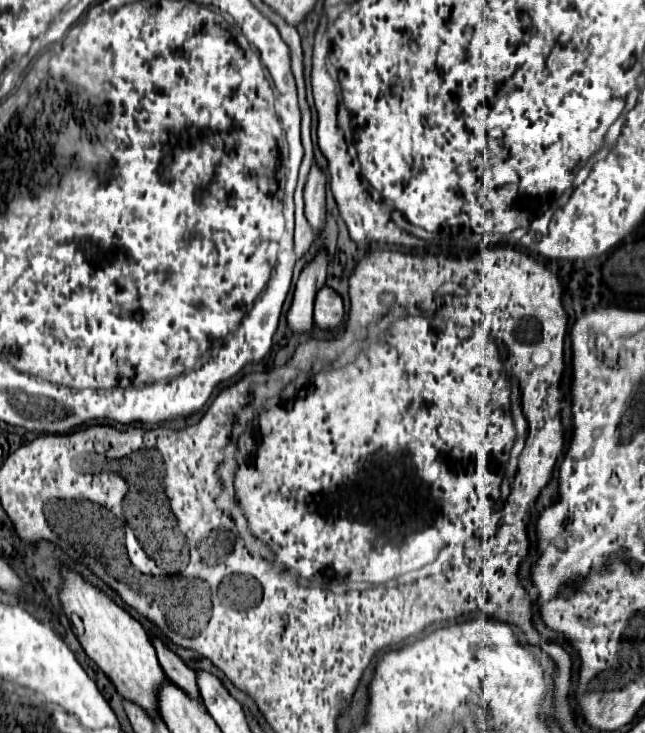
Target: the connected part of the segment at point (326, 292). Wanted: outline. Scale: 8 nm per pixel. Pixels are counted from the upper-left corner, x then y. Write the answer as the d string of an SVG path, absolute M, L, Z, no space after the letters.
M328 286L316 294L314 302L314 326L320 330L336 330L344 320L344 302Z

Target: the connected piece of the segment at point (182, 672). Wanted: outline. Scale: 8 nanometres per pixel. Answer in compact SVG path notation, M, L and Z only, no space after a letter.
M150 636L150 640L154 642L154 650L156 650L158 662L162 664L164 674L166 674L178 688L182 688L184 692L188 692L188 694L200 698L200 694L198 694L198 684L196 684L196 674L184 664L184 660L182 660L178 654L174 654L174 652L166 646L166 642L164 642L162 638Z

